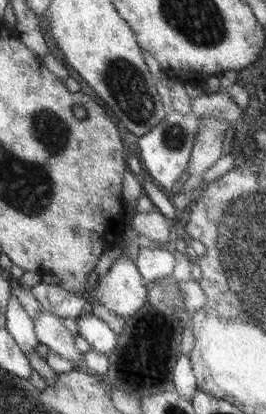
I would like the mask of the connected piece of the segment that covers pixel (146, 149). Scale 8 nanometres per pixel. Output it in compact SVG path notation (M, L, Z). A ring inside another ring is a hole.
M167 111L164 119L152 130L138 137L138 152L144 164L145 171L152 177L152 182L160 184L162 188L170 190L174 183L183 176L188 167L191 148L197 133L196 116L182 116L173 111Z

